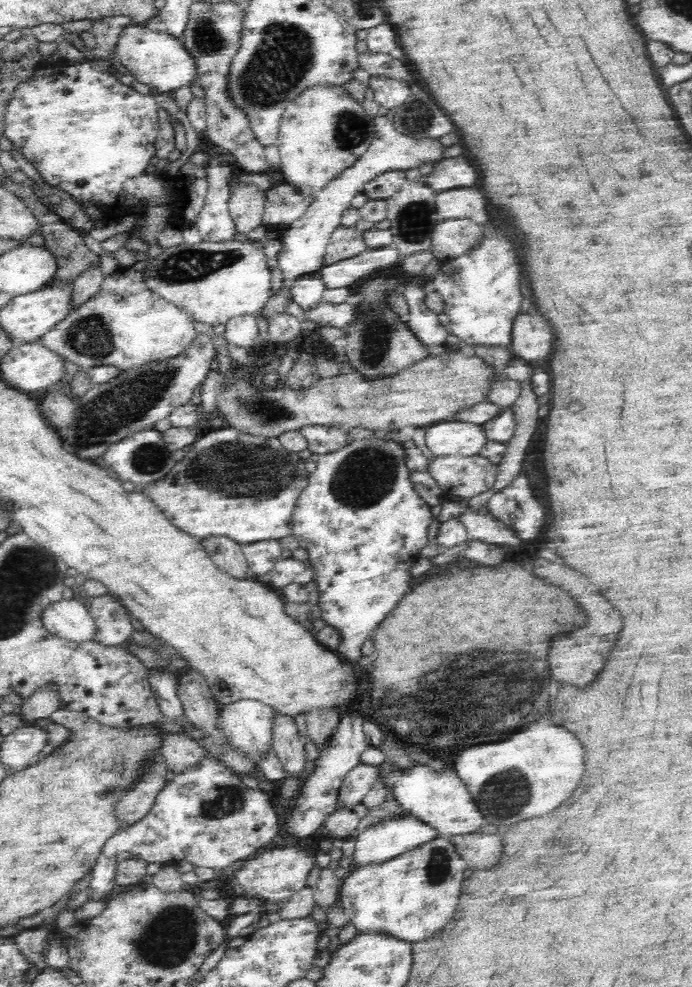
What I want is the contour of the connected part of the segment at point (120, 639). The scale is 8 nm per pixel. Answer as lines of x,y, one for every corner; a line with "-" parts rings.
110,595
94,597
90,599
88,608
96,625
92,641
104,647
122,648
129,632
134,629
132,618
120,601

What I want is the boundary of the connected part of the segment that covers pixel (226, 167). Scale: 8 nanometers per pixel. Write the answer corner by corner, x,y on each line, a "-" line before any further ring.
214,145
205,147
208,160
204,166
204,175
206,178
206,196
204,205
196,217
194,223
200,230
203,241
224,241
235,238
236,221
232,219
230,213
230,196
232,196
232,188
237,182
240,173
245,169
236,164
232,156
222,148

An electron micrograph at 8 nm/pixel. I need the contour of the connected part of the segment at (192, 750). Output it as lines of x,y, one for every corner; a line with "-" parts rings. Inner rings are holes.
165,732
159,738
157,750
166,757
168,768
175,773
185,771
206,755
206,750
201,746
196,746
187,736

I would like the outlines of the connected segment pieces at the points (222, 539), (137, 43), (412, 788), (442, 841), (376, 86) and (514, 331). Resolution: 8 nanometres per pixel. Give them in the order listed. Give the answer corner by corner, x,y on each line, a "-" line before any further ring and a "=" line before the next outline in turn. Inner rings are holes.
220,535
201,538
201,545
218,570
238,579
248,578
248,565
242,543
232,537
=
147,25
125,26
118,36
116,44
108,50
108,58
112,64
122,66
130,73
135,82
150,88
154,94
166,94
170,89
188,86
195,78
195,68
189,54
181,45
180,40
163,32
159,28
=
385,759
376,767
375,781
384,786
386,794
390,794
407,815
427,824
431,829
449,836
473,833
482,826
480,811
451,769
438,772
430,766
418,766
418,763
410,768
400,768
390,759
=
440,837
390,862
366,866
366,868
353,868
350,875
341,881
339,906
350,920
349,924
356,930
356,934
387,936
408,944
424,942
438,936
454,916
460,888
462,888
460,884
464,880
462,870
466,868
466,864
454,850
446,837
=
370,75
366,88
374,94
374,101
386,109
395,110
410,97
411,85
408,79
388,78
384,75
=
528,312
513,316
508,347
516,357
523,358
529,365
544,360
548,356
550,342
552,332
542,316

